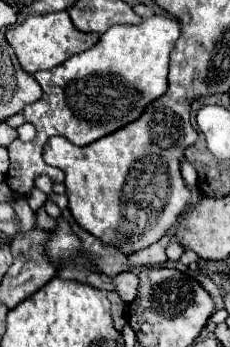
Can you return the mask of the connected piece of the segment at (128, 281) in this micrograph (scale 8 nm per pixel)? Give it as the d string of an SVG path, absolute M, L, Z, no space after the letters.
M126 271L126 273L120 273L120 275L114 277L114 285L116 285L120 299L130 303L136 297L136 291L138 291L138 277L132 271Z

